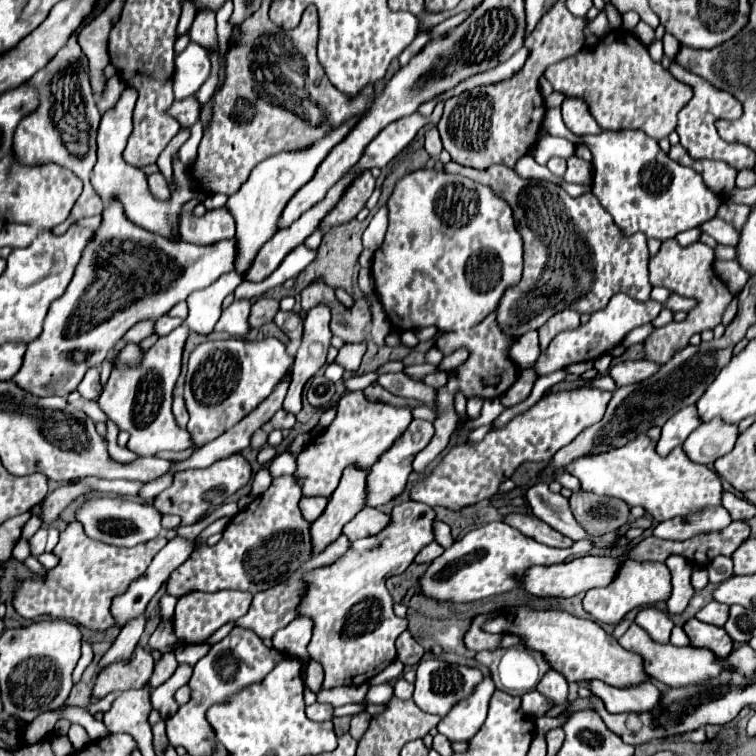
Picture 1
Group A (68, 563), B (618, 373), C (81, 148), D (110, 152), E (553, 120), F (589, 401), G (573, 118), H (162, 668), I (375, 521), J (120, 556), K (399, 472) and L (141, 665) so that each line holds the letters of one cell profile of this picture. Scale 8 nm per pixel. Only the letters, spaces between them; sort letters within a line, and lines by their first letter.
A J
B
C
D
E
F
G
H
I
K
L

